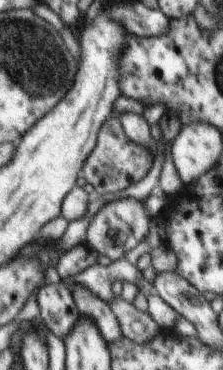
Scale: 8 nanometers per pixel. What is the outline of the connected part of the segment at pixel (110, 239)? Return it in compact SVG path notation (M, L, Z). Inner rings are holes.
M132 197L115 199L103 204L93 216L85 240L101 255L107 256L112 261L119 261L149 235L151 222L152 218L142 201Z

